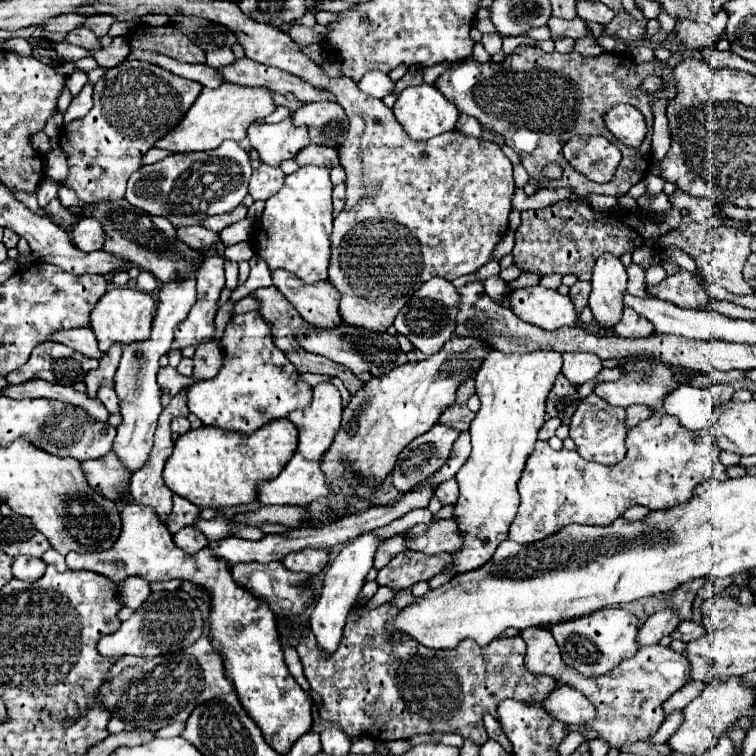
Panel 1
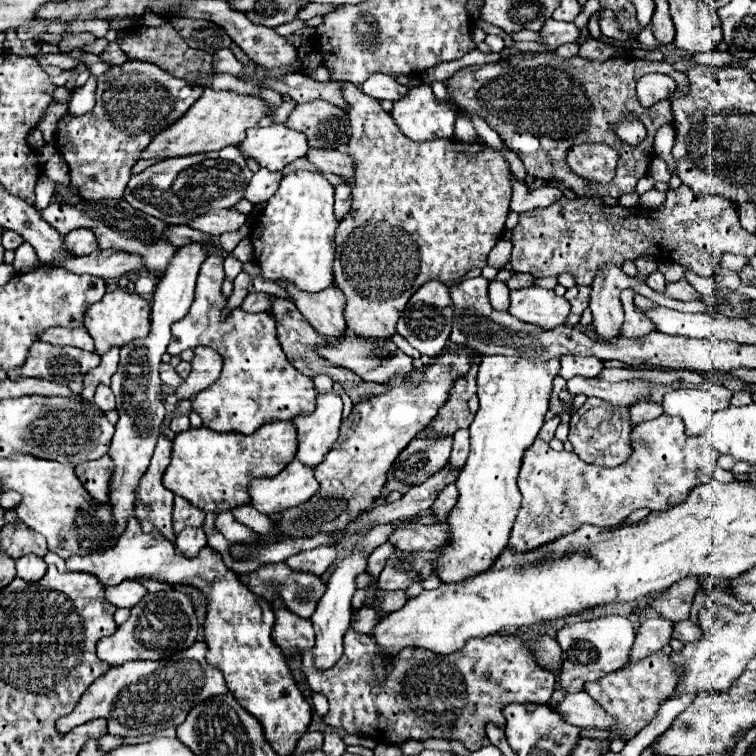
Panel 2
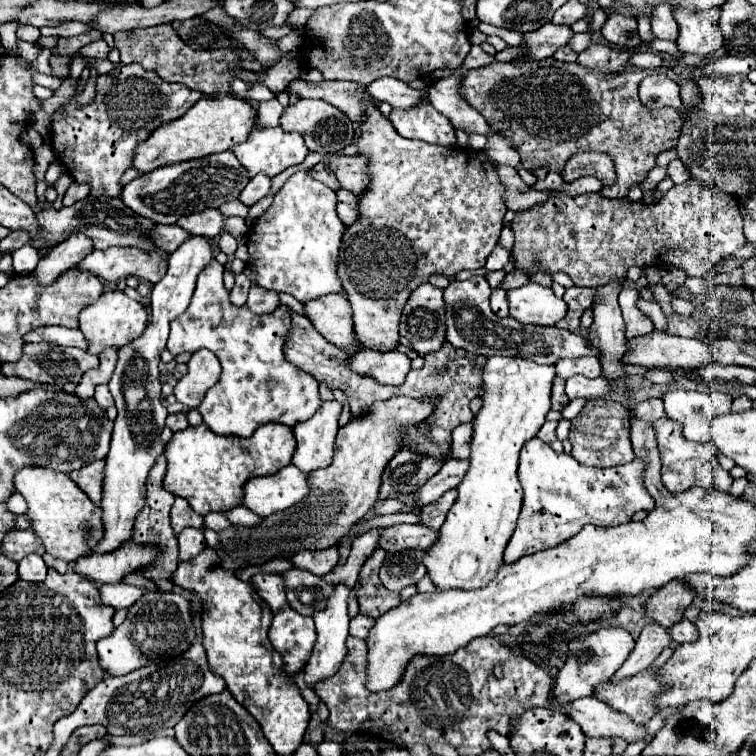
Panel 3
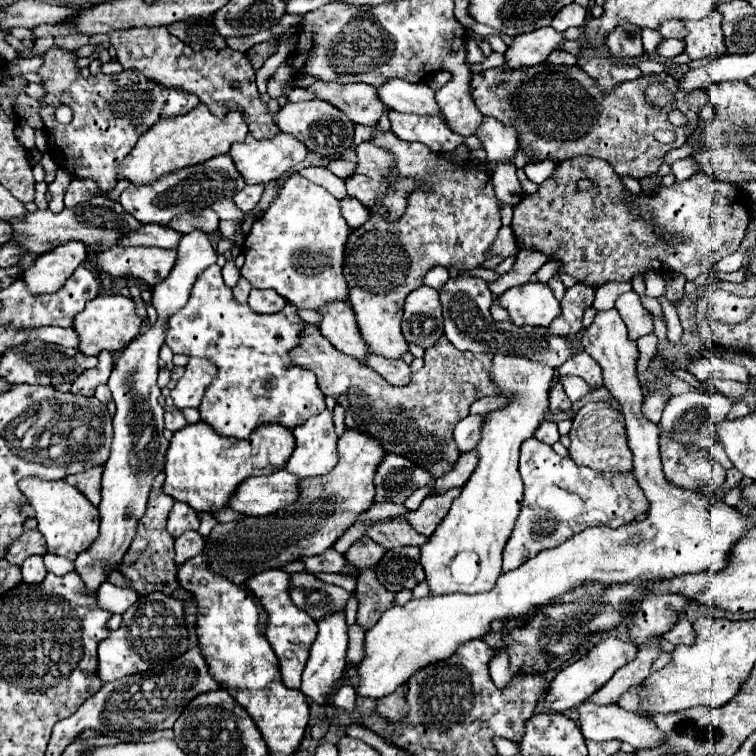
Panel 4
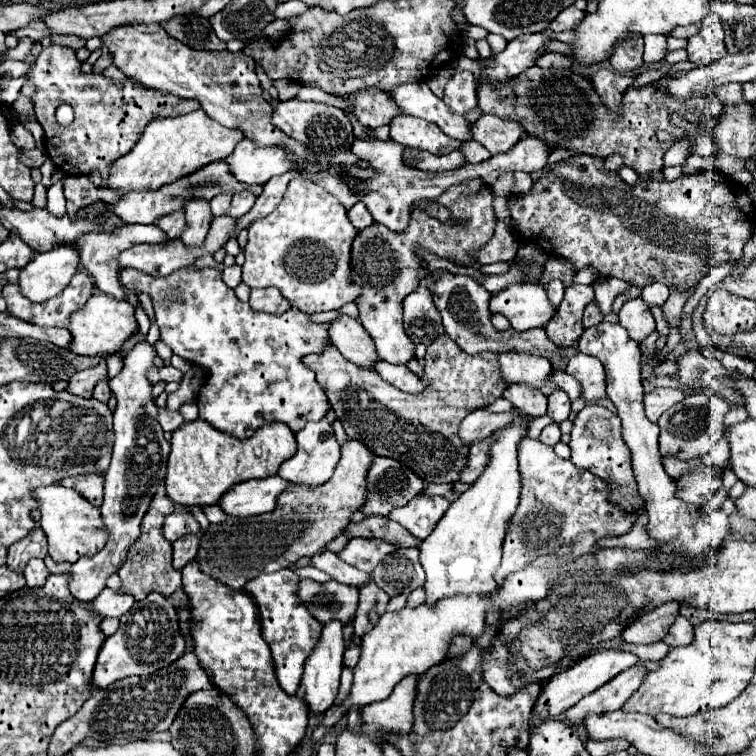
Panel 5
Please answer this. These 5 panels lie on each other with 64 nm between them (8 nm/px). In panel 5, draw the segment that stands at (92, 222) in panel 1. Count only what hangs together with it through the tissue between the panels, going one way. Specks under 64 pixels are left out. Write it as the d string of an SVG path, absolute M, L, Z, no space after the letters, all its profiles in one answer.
M74 244L56 246L52 252L36 254L20 272L20 290L32 302L44 302L60 294L80 266L80 250Z

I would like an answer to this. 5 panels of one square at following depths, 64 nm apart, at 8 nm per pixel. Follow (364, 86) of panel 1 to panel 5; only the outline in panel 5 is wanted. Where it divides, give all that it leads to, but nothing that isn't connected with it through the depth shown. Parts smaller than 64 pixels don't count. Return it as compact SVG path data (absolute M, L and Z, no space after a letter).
M414 82L414 84L398 84L388 92L390 100L404 112L410 116L418 116L424 118L428 122L438 124L448 136L458 138L462 142L472 138L472 130L468 126L468 122L458 116L452 114L444 102L426 86L426 82Z

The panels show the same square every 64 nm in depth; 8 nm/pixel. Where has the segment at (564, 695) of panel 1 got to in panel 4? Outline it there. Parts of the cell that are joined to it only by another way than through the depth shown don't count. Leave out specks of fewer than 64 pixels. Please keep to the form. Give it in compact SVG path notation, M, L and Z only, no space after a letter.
M586 700L580 706L576 706L576 712L578 712L578 724L582 728L582 734L588 740L596 740L596 742L602 742L602 740L620 740L620 742L632 744L638 750L652 748L652 746L660 744L660 740L664 740L660 736L660 730L656 728L656 724L650 718L636 716L634 712L622 710L622 708L614 706L614 704L600 706L600 704L594 704L594 702Z

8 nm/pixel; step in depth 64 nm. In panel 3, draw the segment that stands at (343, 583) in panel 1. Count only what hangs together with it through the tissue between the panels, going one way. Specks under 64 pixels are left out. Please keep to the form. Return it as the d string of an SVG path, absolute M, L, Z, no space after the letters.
M334 584L334 592L330 594L330 598L326 602L326 608L312 616L314 624L316 624L318 640L316 640L312 656L310 656L310 660L306 662L306 668L304 668L306 684L310 688L312 688L312 684L316 684L316 680L324 680L324 678L332 676L332 672L336 672L336 668L340 668L340 660L344 660L344 656L346 656L346 644L344 642L348 638L348 622L350 622L348 594L350 594L350 588L346 584Z

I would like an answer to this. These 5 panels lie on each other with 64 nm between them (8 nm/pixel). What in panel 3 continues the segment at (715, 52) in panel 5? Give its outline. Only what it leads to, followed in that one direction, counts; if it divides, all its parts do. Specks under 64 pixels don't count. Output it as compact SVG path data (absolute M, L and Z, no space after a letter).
M672 8L674 20L680 26L680 36L676 40L682 54L702 54L708 56L722 48L724 38L720 32L720 12L718 10L680 10Z

